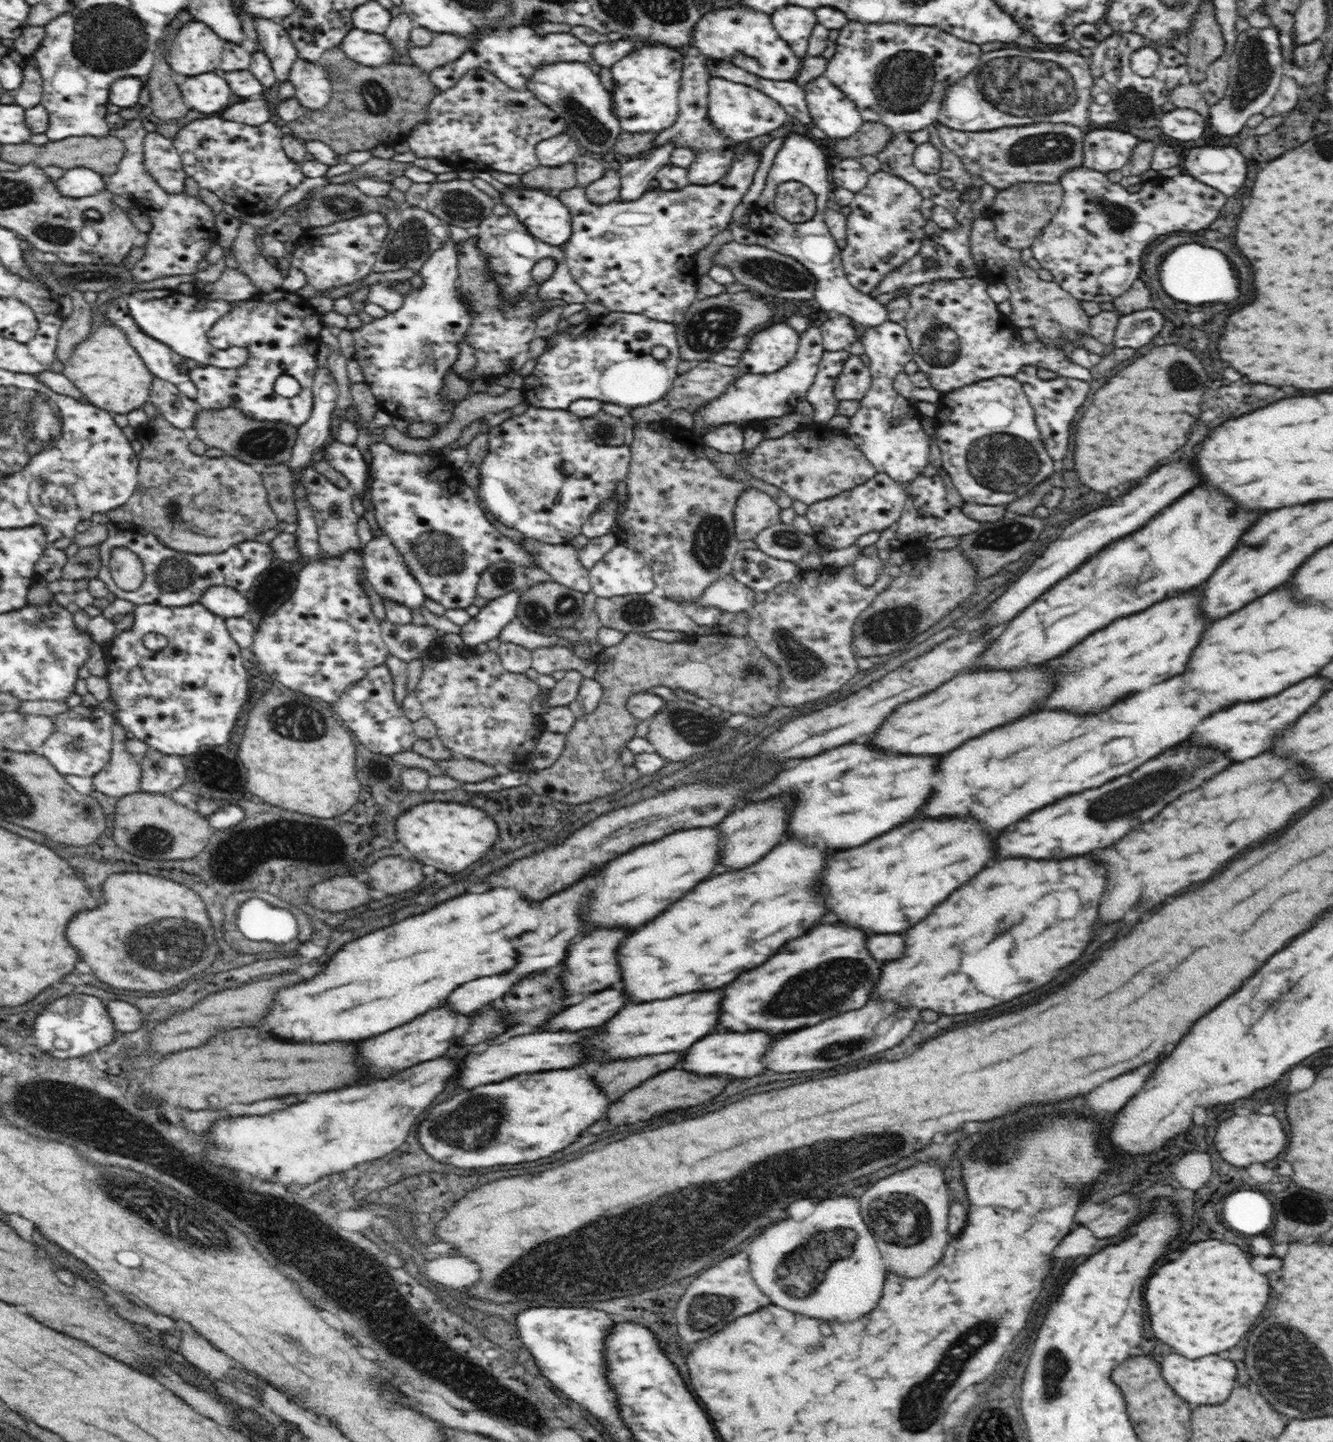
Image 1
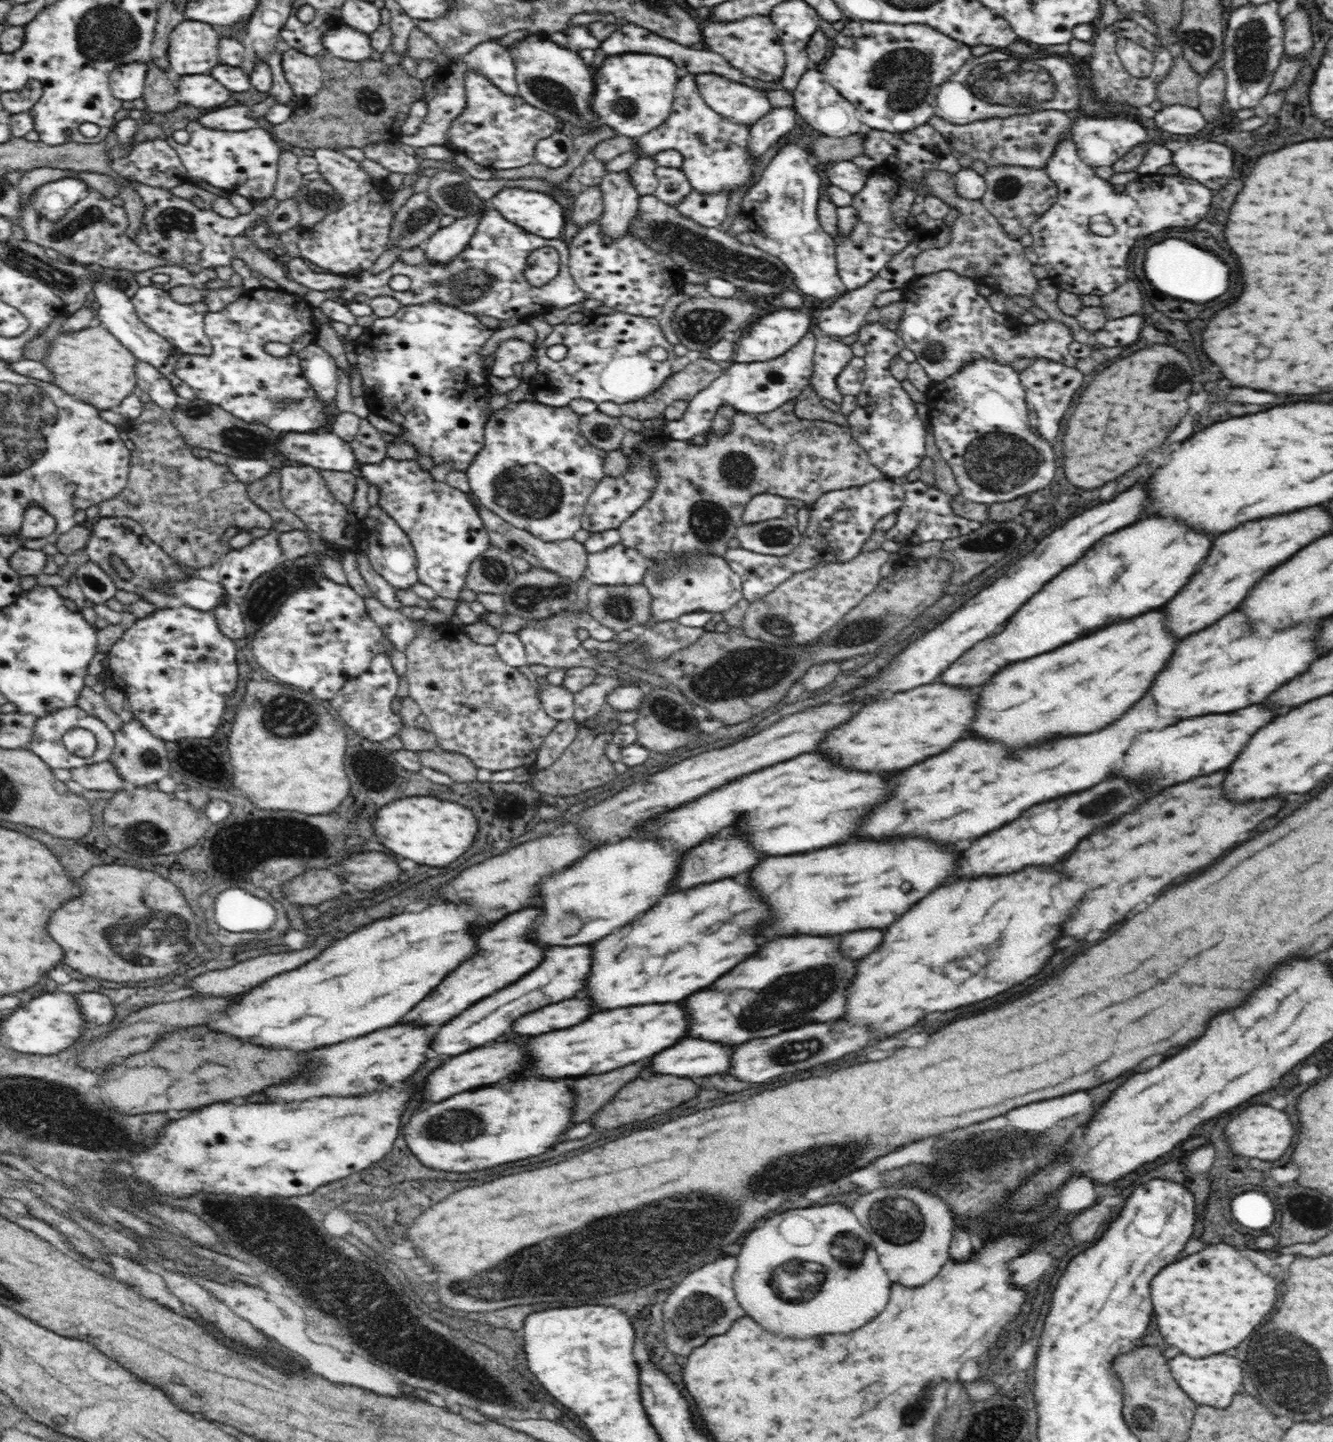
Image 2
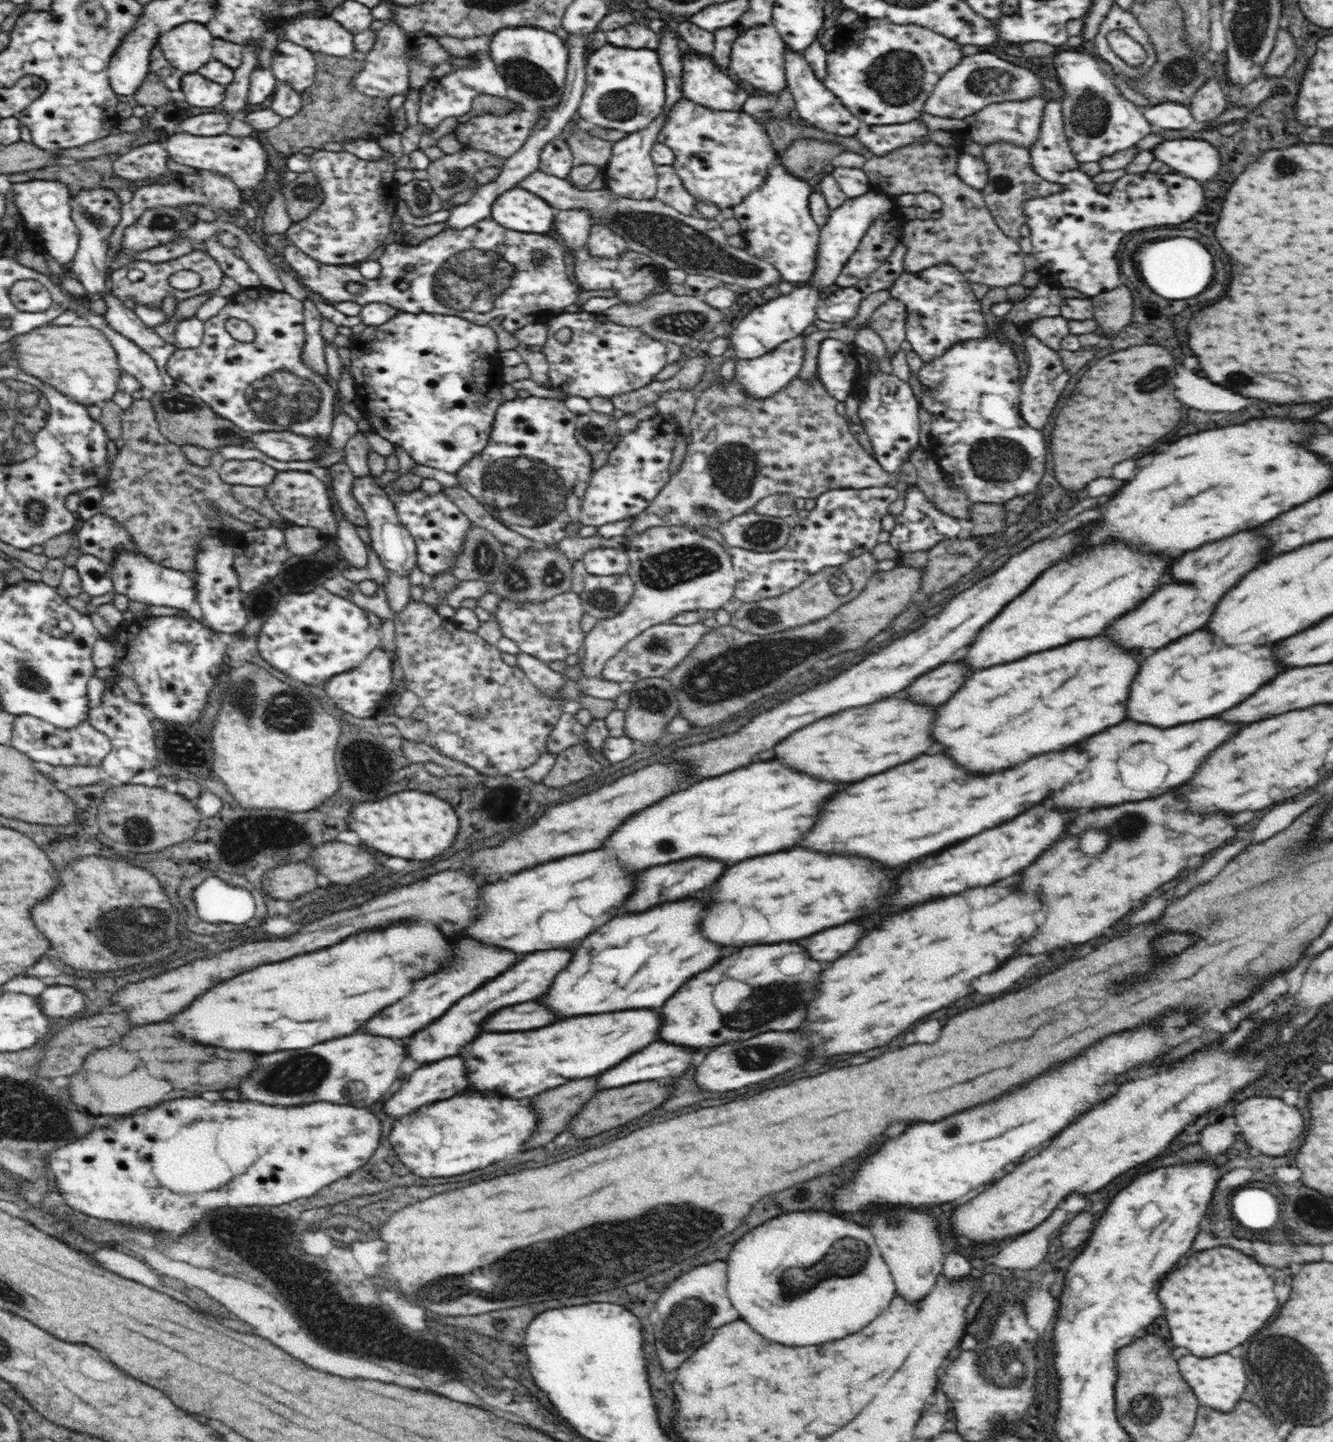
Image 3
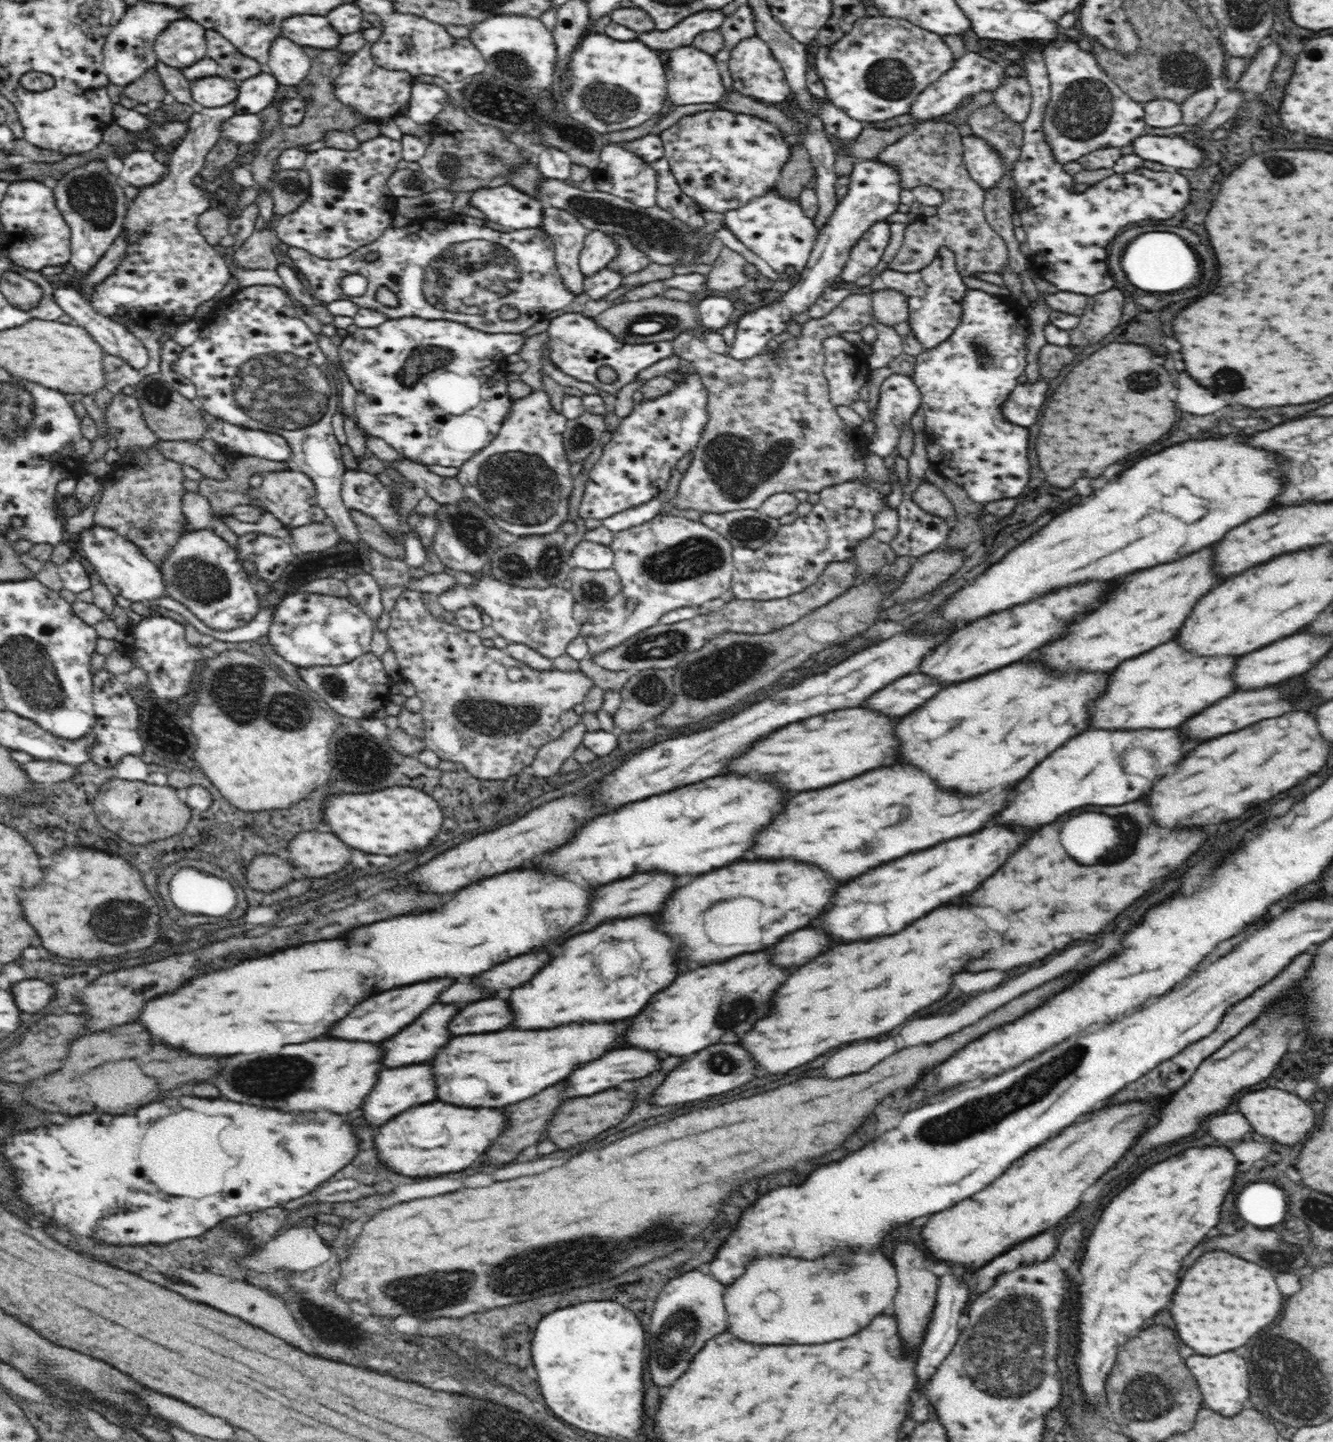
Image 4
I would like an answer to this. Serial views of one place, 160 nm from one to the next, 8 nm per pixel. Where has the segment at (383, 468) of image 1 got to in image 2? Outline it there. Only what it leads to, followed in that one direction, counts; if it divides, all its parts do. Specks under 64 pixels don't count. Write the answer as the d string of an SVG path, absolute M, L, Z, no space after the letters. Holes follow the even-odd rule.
M387 456L378 464L360 464L358 469L369 483L373 482L376 486L379 486L378 505L392 519L396 520L400 528L408 534L418 559L417 574L419 580L427 587L432 588L437 596L452 600L458 599L458 593L465 588L470 564L475 559L480 558L493 545L492 541L489 540L485 524L482 523L477 509L470 504L467 493L450 488L443 482L435 481L429 471L420 469L416 460L397 461Z

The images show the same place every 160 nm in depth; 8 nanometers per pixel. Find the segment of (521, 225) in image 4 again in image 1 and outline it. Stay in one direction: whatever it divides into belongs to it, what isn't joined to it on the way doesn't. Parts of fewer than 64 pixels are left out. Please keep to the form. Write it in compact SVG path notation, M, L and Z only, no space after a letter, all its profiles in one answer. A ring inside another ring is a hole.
M498 180L492 181L492 185L500 193L498 202L513 209L513 212L517 214L518 221L526 226L529 233L542 240L542 242L555 247L562 247L569 242L570 235L573 232L571 213L555 193L520 185L512 187L504 185Z

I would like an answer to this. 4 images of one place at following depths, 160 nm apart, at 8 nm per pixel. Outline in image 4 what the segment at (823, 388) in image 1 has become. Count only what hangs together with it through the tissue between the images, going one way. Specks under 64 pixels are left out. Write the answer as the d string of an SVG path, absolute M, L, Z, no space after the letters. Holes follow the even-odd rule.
M840 335L829 336L822 342L825 364L823 375L834 406L851 406L860 400L858 392L868 382L868 356Z

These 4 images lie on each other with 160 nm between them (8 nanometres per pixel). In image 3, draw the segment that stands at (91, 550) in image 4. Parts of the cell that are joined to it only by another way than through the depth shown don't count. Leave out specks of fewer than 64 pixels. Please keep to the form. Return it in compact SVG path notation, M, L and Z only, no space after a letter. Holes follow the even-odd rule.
M118 548L114 550L114 563L109 566L114 592L129 600L152 606L170 606L188 611L196 604L196 590L190 572L165 568L142 554Z

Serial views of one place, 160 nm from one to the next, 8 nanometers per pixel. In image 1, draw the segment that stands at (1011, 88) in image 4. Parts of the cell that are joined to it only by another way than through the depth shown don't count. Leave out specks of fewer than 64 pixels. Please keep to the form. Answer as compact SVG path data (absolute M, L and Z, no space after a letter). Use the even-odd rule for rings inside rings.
M938 122L932 125L938 131L943 144L963 163L969 174L976 174L996 190L1004 190L1016 182L1058 182L1069 170L1082 166L1082 144L1084 131L1073 124L1066 123L1032 123L1024 126L998 128L994 131L954 131L940 126Z

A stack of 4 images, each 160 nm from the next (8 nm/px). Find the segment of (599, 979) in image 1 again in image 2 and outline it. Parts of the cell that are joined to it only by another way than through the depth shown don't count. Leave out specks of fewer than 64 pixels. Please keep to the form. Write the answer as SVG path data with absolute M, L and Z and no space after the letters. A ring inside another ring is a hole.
M588 946L550 948L550 952L546 952L546 960L542 960L542 964L538 964L538 968L530 972L530 976L522 976L518 984L510 984L510 988L502 988L502 992L488 996L488 1000L474 1004L474 1008L466 1008L466 1012L458 1014L448 1024L444 1024L438 1030L438 1036L434 1036L432 1050L446 1056L458 1056L476 1046L482 1046L484 1042L496 1040L522 1014L528 1014L542 1006L576 996L576 992L584 990L584 980L590 974L590 962L592 962L592 950Z

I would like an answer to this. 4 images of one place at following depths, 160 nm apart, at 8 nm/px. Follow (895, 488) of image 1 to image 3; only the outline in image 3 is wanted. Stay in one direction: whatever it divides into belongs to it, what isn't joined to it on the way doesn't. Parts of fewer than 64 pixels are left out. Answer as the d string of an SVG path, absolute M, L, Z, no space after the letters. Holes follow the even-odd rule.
M889 486L878 488L840 488L824 492L816 499L808 517L792 530L791 541L774 552L754 552L727 546L733 573L737 577L734 596L743 603L753 603L782 596L798 588L822 567L840 567L861 557L879 543L881 522L889 506L898 498L898 491Z

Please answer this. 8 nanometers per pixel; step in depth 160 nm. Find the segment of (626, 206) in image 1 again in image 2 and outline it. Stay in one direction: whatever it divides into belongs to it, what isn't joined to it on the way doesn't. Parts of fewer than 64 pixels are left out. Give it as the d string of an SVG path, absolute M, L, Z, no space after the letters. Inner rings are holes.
M794 106L773 108L769 115L765 115L750 127L750 155L756 158L764 155L773 146L773 143L789 135L795 125ZM692 189L674 207L682 218L694 220L701 227L722 227L731 193L732 190L727 190L726 193L703 193ZM592 221L591 224L579 228L578 234L570 242L569 271L578 288L585 292L586 298L600 300L616 312L634 316L658 317L668 297L683 292L685 287L684 270L675 268L668 256L650 249L632 230L619 238L607 237L601 229L600 221Z

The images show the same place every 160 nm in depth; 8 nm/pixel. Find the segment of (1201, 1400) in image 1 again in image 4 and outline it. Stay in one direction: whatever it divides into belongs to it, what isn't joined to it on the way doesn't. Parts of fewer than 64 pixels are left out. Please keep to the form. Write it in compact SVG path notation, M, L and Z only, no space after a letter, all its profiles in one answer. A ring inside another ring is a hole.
M1224 1352L1220 1356L1190 1356L1186 1360L1188 1368L1192 1370L1192 1374L1196 1376L1198 1380L1198 1386L1202 1390L1202 1396L1204 1396L1204 1406L1206 1408L1212 1408L1216 1410L1218 1414L1222 1416L1236 1416L1242 1408L1244 1408L1244 1400L1248 1398L1248 1364L1244 1362L1244 1358L1240 1358L1238 1354L1234 1352Z

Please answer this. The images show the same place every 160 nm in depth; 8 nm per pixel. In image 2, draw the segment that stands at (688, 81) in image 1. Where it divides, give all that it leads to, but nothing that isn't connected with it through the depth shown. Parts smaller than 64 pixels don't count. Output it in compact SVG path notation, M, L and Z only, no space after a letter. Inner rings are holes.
M684 74L674 92L673 112L661 127L639 136L635 152L626 152L604 166L607 173L620 172L632 166L640 158L654 157L658 152L680 152L683 164L680 170L686 175L692 188L703 193L737 192L753 178L752 168L758 158L750 155L750 127L734 123L711 110L698 93L696 76Z

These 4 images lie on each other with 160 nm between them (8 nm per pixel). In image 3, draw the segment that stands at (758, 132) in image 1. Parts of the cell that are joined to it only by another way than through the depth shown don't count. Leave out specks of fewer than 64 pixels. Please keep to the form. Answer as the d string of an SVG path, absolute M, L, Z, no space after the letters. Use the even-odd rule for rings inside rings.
M706 55L684 60L682 74L683 97L699 106L714 111L739 111L749 98L749 89Z

